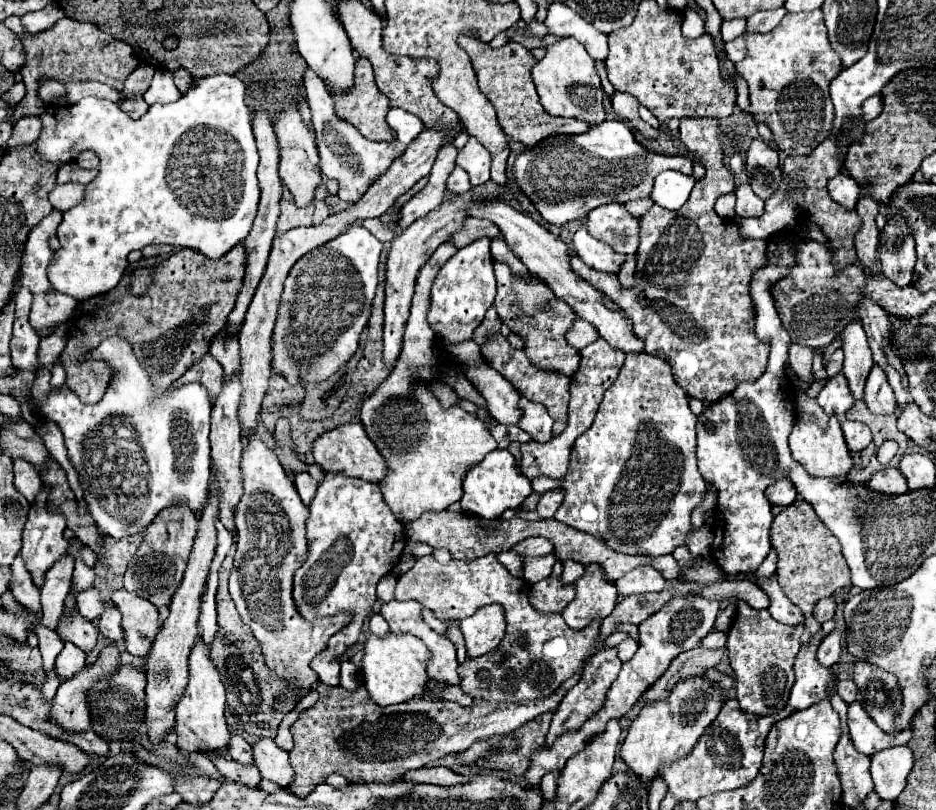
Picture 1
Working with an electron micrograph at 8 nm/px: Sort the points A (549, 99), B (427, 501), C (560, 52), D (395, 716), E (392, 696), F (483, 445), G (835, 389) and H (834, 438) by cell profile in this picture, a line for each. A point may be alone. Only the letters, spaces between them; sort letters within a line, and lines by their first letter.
A C
B F
D
E
G
H

